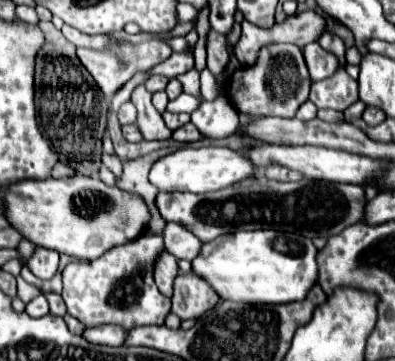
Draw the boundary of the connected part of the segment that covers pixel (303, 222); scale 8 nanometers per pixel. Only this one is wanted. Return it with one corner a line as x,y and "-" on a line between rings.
248,178
224,190
192,194
192,192
160,192
156,206
166,222
176,222
188,228
202,242
238,230
274,228
284,232
298,232
308,238
330,238
344,228
366,218
368,198
362,186
338,184
324,180
278,182
268,178

